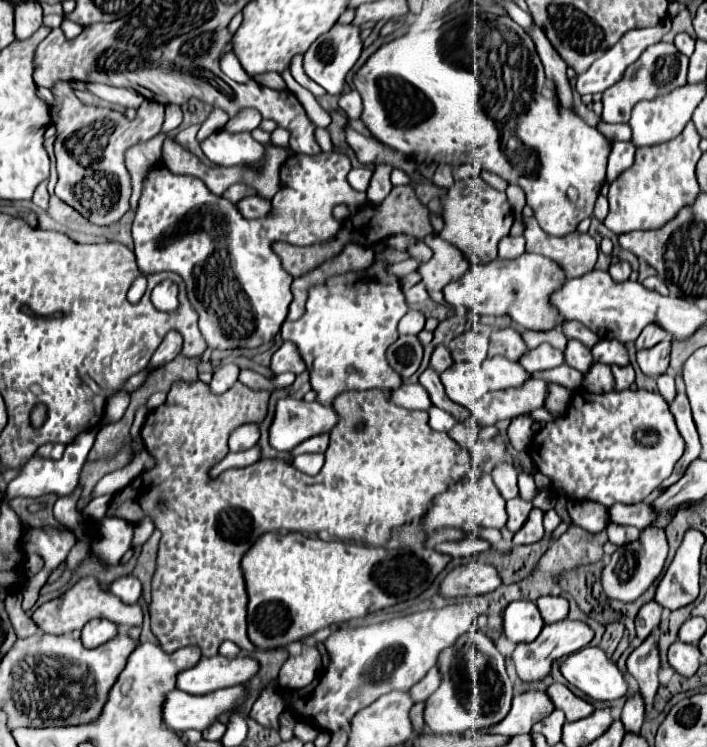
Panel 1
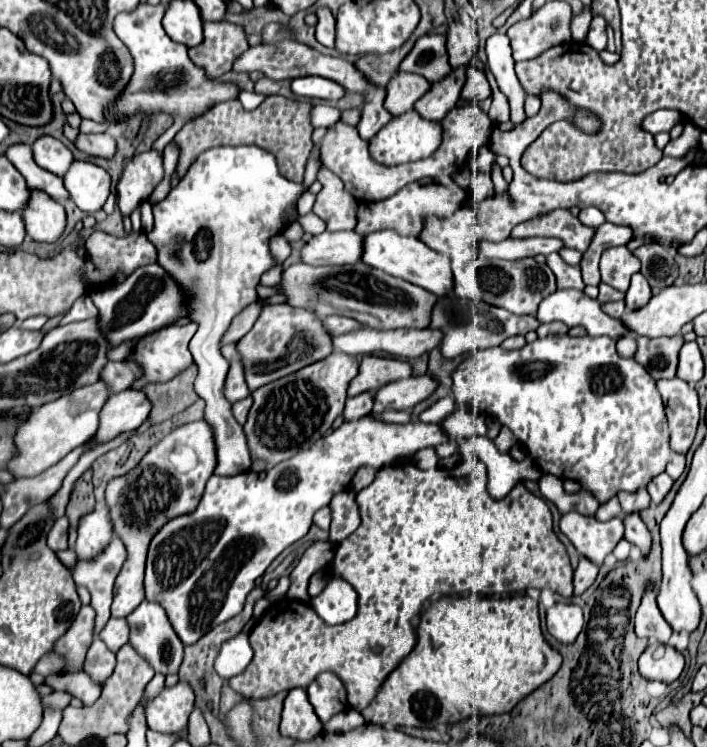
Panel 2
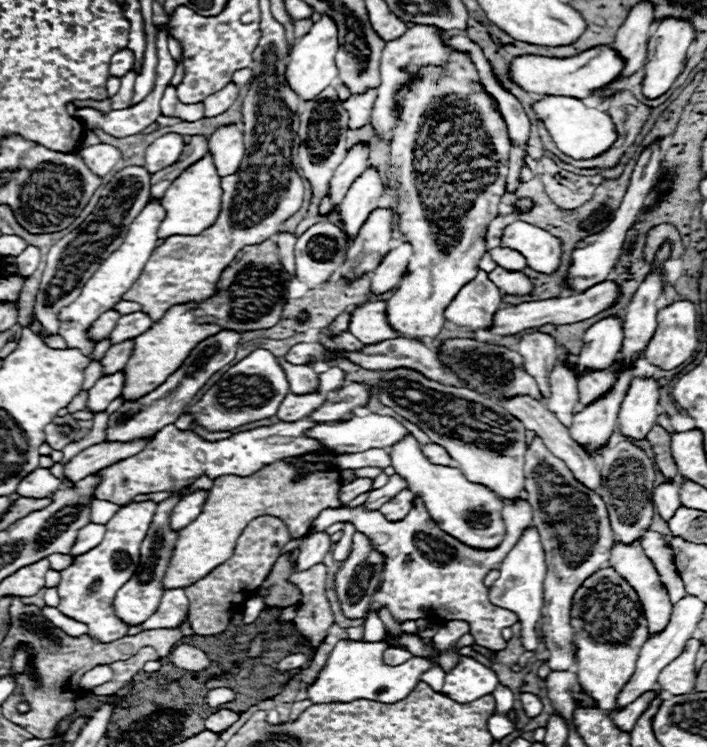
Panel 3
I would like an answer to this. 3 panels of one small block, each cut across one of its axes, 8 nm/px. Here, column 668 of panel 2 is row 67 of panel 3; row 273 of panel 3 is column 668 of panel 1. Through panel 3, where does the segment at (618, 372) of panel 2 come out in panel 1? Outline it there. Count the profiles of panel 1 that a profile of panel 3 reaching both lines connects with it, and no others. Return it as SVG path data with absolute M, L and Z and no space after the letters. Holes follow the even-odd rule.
M578 388L572 394L572 400L570 400L570 406L568 406L566 414L556 418L556 420L552 420L552 422L548 422L544 428L538 430L538 434L534 436L534 440L530 444L528 454L530 454L532 462L536 464L538 472L546 474L550 478L550 482L552 482L552 488L560 490L566 498L590 500L590 502L598 502L598 504L604 504L606 508L610 508L612 504L618 504L618 502L622 502L622 504L636 504L640 500L646 500L672 474L674 464L684 454L684 440L682 440L682 436L680 436L680 432L676 428L674 416L672 416L666 400L660 394L656 394L656 392L648 392L648 390L620 390L618 392L618 390L614 390L614 392L608 392L608 394L592 394L592 392L584 390L584 388Z

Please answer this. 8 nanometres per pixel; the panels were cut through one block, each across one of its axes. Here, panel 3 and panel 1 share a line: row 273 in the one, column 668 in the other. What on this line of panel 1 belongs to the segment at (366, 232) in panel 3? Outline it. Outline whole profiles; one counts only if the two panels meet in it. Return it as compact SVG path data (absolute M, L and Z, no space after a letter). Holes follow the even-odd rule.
M664 338L660 344L648 350L638 352L638 366L646 376L662 376L670 364L670 338Z

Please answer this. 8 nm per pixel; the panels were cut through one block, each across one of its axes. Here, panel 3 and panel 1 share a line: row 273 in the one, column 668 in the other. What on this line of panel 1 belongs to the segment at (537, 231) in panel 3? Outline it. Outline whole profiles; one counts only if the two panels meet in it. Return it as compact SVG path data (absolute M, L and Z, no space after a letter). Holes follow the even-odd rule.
M644 528L640 538L636 542L620 546L608 560L604 572L602 572L602 584L606 596L622 602L634 602L640 594L648 590L648 586L660 576L664 562L668 558L668 540L664 528Z

